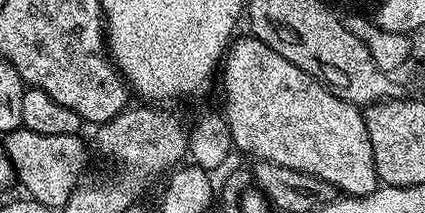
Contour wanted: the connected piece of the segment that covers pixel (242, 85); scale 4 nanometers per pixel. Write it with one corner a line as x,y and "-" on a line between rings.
237,38
222,63
222,114
228,120
233,148
252,155
253,160
265,159
318,177
348,197
375,191
374,149
370,149
363,110
338,98
331,87
298,69
294,61
286,61
282,53
274,53
262,40
247,38

